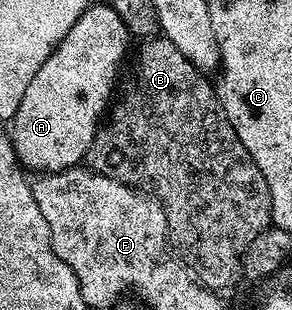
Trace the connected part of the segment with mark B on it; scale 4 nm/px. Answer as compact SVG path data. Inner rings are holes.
M149 37L142 43L145 44L138 49L137 56L135 56L136 51L132 56L132 59L134 58L133 72L129 75L129 84L126 85L121 100L119 100L119 95L116 102L112 104L107 118L98 126L97 136L91 141L91 149L85 155L84 162L90 171L98 171L100 175L111 177L115 181L125 183L128 187L136 187L138 191L143 191L146 195L152 195L154 199L158 199L169 222L169 238L172 246L175 248L176 254L191 268L192 274L210 289L229 287L237 278L239 280L242 278L241 263L245 259L247 245L251 245L251 241L255 241L255 237L259 237L259 233L263 233L263 229L270 226L273 218L271 193L267 189L267 181L263 177L259 165L255 165L251 153L247 153L243 141L239 141L239 137L219 101L214 84L205 80L208 79L206 72L191 65L191 61L187 61L187 57L183 57L183 53L179 53L179 49L175 49L175 45L171 45L169 39Z

